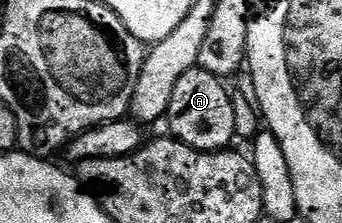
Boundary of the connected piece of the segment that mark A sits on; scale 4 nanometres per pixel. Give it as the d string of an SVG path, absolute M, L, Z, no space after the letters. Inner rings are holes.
M198 66L181 74L165 117L174 139L202 152L222 152L234 145L231 143L235 140L235 104L223 84L226 83L220 77Z

